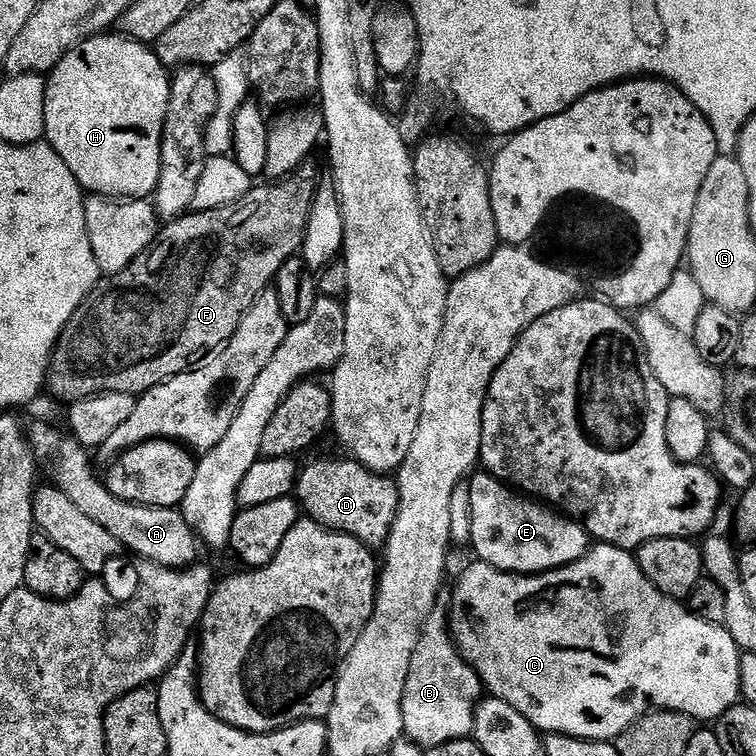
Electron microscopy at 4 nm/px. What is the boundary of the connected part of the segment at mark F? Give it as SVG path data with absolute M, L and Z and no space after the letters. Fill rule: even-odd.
M312 162L301 164L293 175L285 176L284 179L275 182L264 182L261 188L260 185L253 186L236 204L205 212L189 211L187 214L179 216L177 220L165 223L156 243L148 251L143 252L133 264L126 266L126 270L101 279L91 296L84 299L82 306L78 306L78 310L62 330L56 343L56 349L52 351L52 363L48 365L46 381L47 391L49 393L52 391L58 399L68 400L67 402L84 400L87 396L101 396L104 392L121 392L139 397L141 394L149 392L154 386L174 378L178 374L199 369L209 357L219 352L238 330L238 326L242 322L246 310L250 310L254 298L258 298L258 294L262 294L262 290L275 281L278 270L282 270L286 261L293 259L303 249L306 226L318 187L318 175L316 176L314 164Z

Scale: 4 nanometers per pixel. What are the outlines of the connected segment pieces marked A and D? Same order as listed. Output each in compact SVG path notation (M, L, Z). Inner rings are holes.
M36 424L33 428L29 427L26 432L27 439L32 445L33 452L41 461L56 459L56 480L55 487L62 490L62 494L66 494L66 498L70 498L70 502L74 502L74 506L78 506L78 510L82 510L82 514L86 514L94 522L98 522L98 526L102 526L110 534L114 534L114 538L118 538L121 549L137 552L148 564L158 564L161 568L178 568L187 569L189 566L195 565L196 560L196 544L198 545L198 537L184 520L183 511L174 508L155 508L154 506L142 506L141 504L131 504L122 498L114 498L114 494L110 494L107 483L103 479L96 477L96 472L92 469L92 460L89 449L77 444L71 438L63 440L60 432L56 428L51 428L48 424Z
M312 460L299 469L294 489L303 515L335 532L350 534L368 548L383 549L398 514L400 489L391 475L371 472L357 460Z

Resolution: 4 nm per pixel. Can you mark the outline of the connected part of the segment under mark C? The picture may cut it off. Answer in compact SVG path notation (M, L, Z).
M600 542L589 547L588 553L581 560L575 560L565 568L555 568L553 572L541 572L539 574L517 574L514 572L500 572L494 566L483 562L475 562L456 580L456 589L452 592L452 604L450 603L450 627L452 639L456 642L461 656L477 674L480 675L480 683L488 688L495 699L502 702L510 702L522 718L526 718L541 734L555 734L557 736L573 736L583 740L607 740L615 741L616 737L634 723L647 716L653 709L662 712L682 712L694 722L709 720L715 722L720 719L726 710L730 710L741 699L740 695L740 658L741 651L730 638L730 634L721 625L702 622L689 612L681 601L674 600L670 596L664 596L642 574L635 555L627 548L615 548L609 544Z

